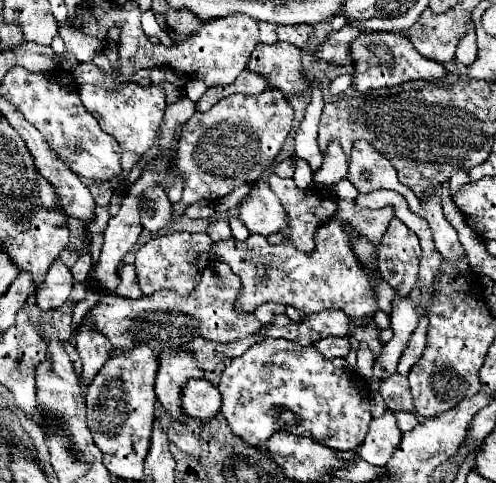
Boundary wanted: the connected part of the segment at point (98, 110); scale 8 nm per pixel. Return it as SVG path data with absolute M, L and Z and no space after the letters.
M127 84L127 86L121 86L119 90L105 90L99 86L81 86L79 96L85 110L95 116L103 132L111 134L121 146L123 170L117 174L117 178L111 178L109 184L113 192L121 192L125 196L129 192L129 186L125 186L123 182L127 182L129 172L139 164L143 154L155 144L157 128L163 120L163 110L165 110L165 90L161 84L151 84L147 88L139 84Z

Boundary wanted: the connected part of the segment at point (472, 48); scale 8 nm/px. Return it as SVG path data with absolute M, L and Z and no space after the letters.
M469 22L467 34L461 38L459 46L457 46L457 62L461 62L463 66L469 66L469 62L475 62L477 58L477 44L475 44L475 28Z

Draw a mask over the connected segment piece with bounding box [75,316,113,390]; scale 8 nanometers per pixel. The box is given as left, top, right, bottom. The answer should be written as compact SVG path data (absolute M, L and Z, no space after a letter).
M89 316L83 320L83 324L77 328L75 332L75 348L79 352L83 370L81 370L81 390L91 384L91 380L95 378L95 374L101 370L101 366L107 362L107 358L111 356L113 346L109 344L109 340L101 334L97 334L91 328Z

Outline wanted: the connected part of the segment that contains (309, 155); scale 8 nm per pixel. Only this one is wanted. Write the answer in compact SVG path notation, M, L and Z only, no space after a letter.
M323 88L313 90L313 98L311 98L305 118L295 134L295 146L293 146L295 154L299 158L307 160L313 172L321 166L321 150L317 146L317 126L319 126L323 104L325 104L323 102Z

